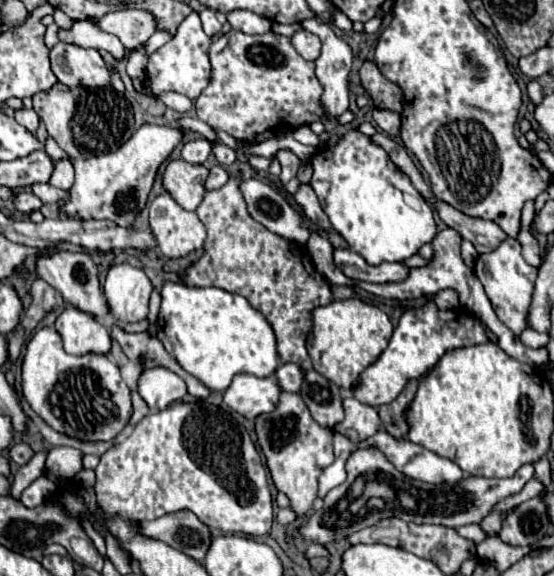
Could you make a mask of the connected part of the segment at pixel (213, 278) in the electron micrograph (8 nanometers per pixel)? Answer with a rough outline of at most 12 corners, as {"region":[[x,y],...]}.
{"region":[[238,177],[196,213],[192,287],[242,295],[280,359],[306,363],[332,301],[306,247],[250,217]]}

